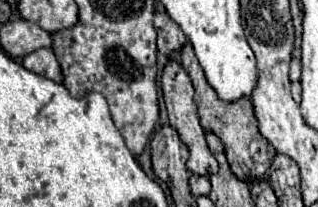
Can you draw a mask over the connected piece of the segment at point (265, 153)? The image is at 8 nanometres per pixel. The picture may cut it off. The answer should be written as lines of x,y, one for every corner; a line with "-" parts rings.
189,43
181,49
181,65
189,73
189,77
193,81
193,87
195,87
195,103
197,103
197,109
199,109
201,127
205,131
215,133
223,141
225,155
229,159
229,165
231,165
233,175
237,179
245,181
245,183
263,181
265,179
265,173
267,173
267,169
271,165
271,159
269,159
269,143
267,143
267,139
257,129
257,119
253,115
251,101
249,99
239,99
237,103
223,103
223,101
219,101
217,93
207,83
207,79
203,75
203,69
201,69
197,57
195,57
195,51
193,51
193,47

